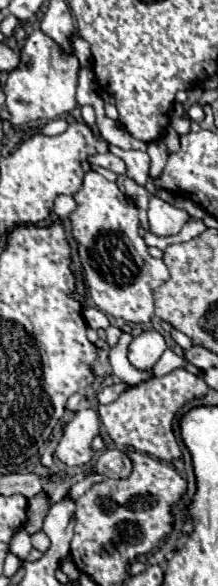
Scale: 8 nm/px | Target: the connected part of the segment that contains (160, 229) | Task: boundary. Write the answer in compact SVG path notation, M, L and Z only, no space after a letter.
M151 196L147 212L149 212L149 230L155 236L177 234L183 228L183 224L189 220L189 214L185 210L179 210L155 196Z

